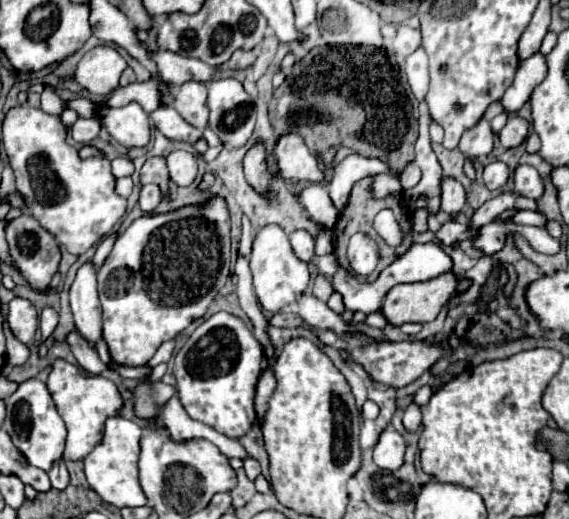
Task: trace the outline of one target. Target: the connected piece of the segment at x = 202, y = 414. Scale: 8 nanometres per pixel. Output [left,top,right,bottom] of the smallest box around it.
[174,311,262,439]

